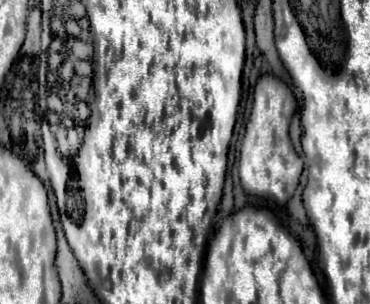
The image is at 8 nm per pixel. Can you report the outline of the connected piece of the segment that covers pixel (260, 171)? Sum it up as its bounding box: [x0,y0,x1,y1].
[238,74,302,204]

